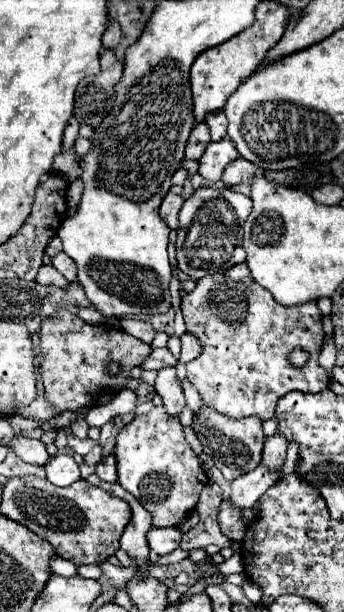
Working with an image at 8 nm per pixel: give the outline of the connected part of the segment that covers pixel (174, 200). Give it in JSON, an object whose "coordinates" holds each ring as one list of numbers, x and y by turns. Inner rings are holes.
{"coordinates":[[168,192,166,198,162,200,160,218,168,224,170,230,176,230,176,228,178,228,178,212,180,212,180,208,182,208,182,202,184,202,184,200,182,200,180,196,172,194,172,192]]}

